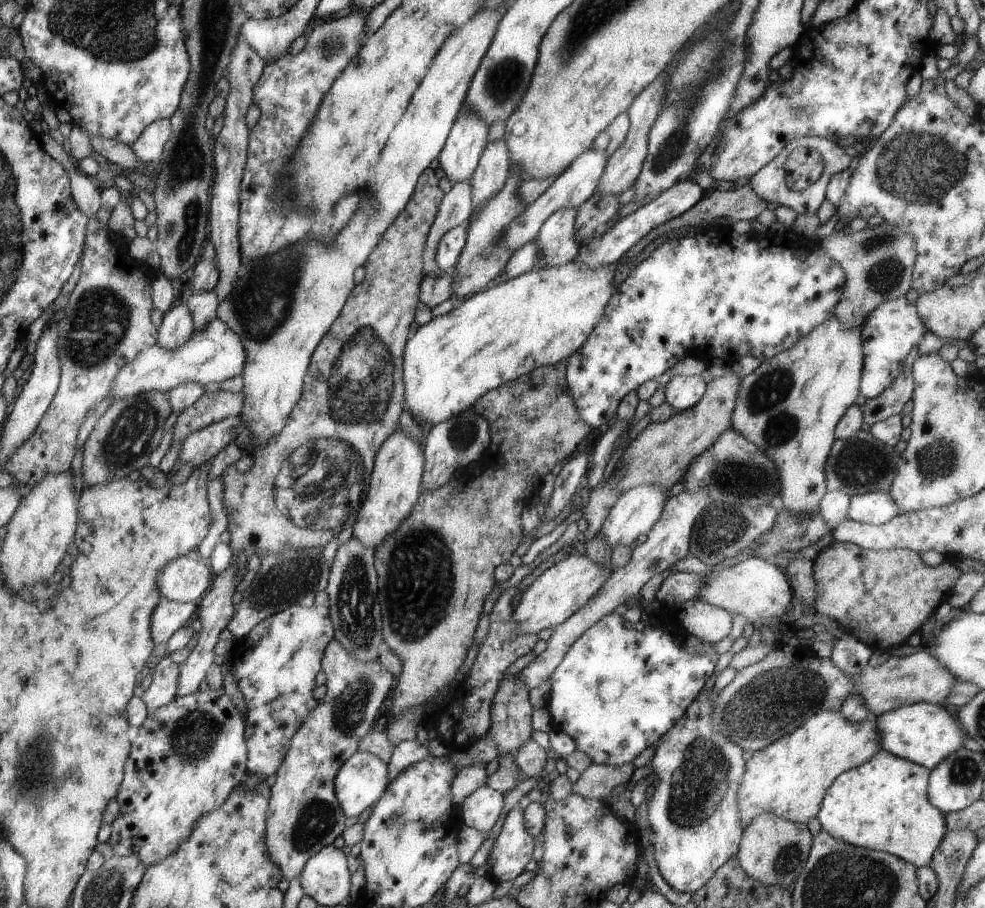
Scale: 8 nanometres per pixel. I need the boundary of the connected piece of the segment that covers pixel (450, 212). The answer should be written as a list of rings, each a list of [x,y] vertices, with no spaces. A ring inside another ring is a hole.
[[[470,180],[454,183],[452,190],[446,194],[441,202],[441,210],[437,215],[437,221],[430,230],[428,245],[425,251],[423,263],[424,275],[443,276],[444,271],[437,266],[436,252],[441,239],[455,227],[467,227],[473,214],[473,187]]]

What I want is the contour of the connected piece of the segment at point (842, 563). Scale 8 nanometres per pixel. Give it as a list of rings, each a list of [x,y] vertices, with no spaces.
[[[833,541],[813,560],[813,578],[817,593],[813,610],[816,617],[826,615],[833,618],[848,634],[879,655],[886,656],[889,649],[906,645],[908,636],[920,631],[920,626],[928,618],[932,618],[935,611],[948,600],[951,589],[962,574],[951,560],[932,567],[921,560],[920,553],[909,549],[871,550]]]

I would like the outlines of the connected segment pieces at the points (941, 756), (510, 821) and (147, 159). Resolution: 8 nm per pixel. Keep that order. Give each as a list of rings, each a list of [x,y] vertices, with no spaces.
[[[914,703],[900,709],[886,712],[878,717],[877,728],[881,731],[881,749],[893,756],[917,763],[919,766],[928,767],[932,771],[942,763],[950,754],[958,751],[964,745],[964,738],[968,736],[954,714],[949,714],[943,705],[929,703]]]
[[[517,804],[507,814],[502,832],[498,834],[488,858],[488,873],[498,884],[514,882],[525,872],[526,865],[533,859],[534,839],[526,827],[525,812]]]
[[[168,118],[157,119],[155,122],[152,122],[140,134],[138,140],[131,145],[134,155],[142,163],[161,162],[171,131],[171,123]]]

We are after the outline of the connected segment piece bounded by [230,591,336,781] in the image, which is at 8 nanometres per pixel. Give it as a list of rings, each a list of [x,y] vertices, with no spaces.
[[[322,591],[317,594],[313,606],[290,606],[282,613],[259,622],[248,634],[255,643],[252,654],[245,654],[241,659],[240,654],[238,658],[230,658],[236,686],[244,695],[247,707],[245,716],[248,720],[248,770],[264,780],[270,781],[281,769],[292,738],[301,729],[314,706],[317,706],[312,696],[312,690],[316,686],[314,678],[316,672],[320,672],[320,658],[325,654],[324,650],[328,649],[329,643],[334,640],[336,633],[332,616],[328,616],[328,598]]]

